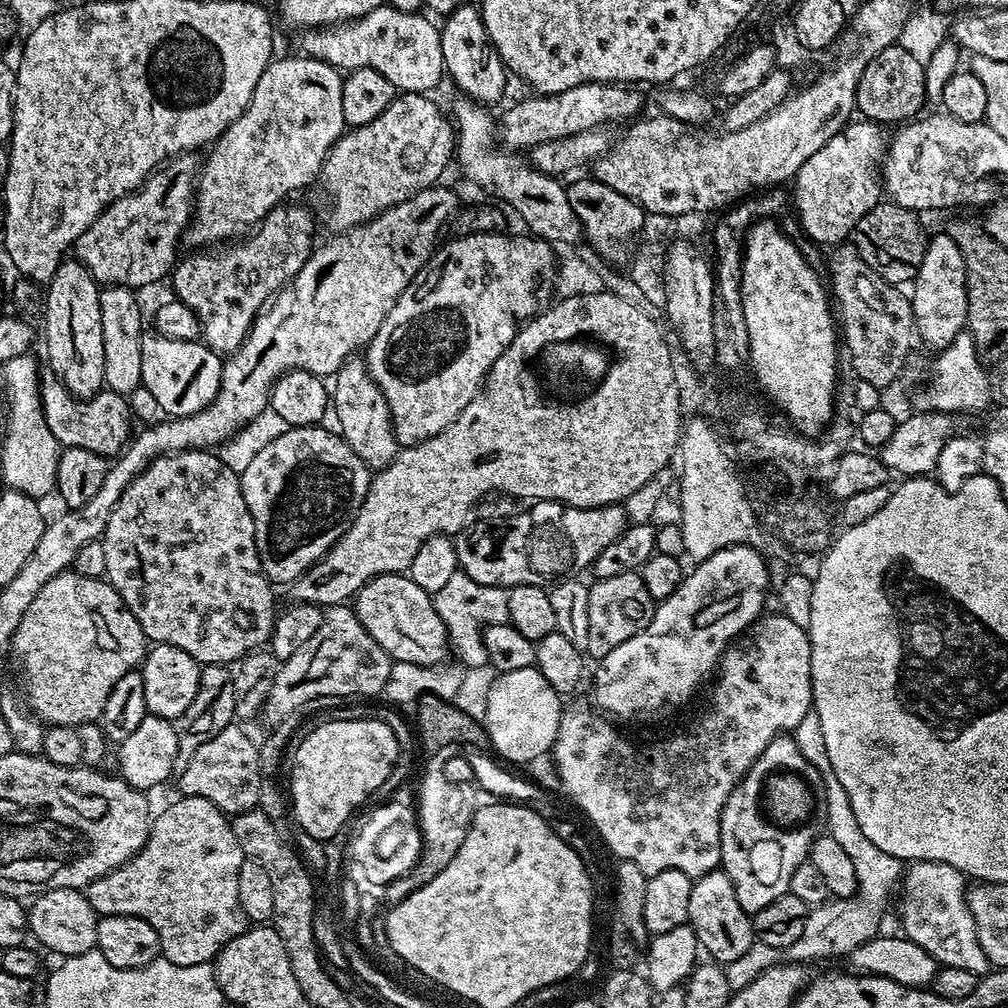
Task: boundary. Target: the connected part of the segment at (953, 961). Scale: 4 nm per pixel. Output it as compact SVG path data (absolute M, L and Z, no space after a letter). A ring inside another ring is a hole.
M929 860L911 861L903 869L902 887L904 893L900 896L900 924L903 935L909 940L918 942L926 954L936 959L937 965L949 968L959 966L961 970L970 970L978 978L989 971L990 965L982 950L982 942L978 942L978 930L974 926L974 914L968 905L968 888L964 873L954 870L954 866L946 866L942 862Z

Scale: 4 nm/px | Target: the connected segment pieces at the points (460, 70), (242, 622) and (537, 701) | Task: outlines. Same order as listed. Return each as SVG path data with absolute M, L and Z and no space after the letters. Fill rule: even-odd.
M461 3L458 10L443 17L439 29L447 79L449 81L452 79L460 94L474 104L493 106L492 104L498 103L508 88L510 73L486 34L486 26L480 17L479 7L475 3Z
M212 450L170 452L167 456L160 456L154 462L150 462L129 482L122 498L118 498L116 508L108 515L104 527L102 537L106 550L104 576L108 583L114 586L114 590L118 590L124 607L130 610L130 614L134 614L134 618L138 618L138 626L142 626L145 637L152 644L178 646L178 650L186 650L186 654L190 654L190 658L197 660L201 666L209 664L232 666L243 660L249 652L263 649L271 641L278 607L276 608L276 596L272 593L273 581L269 580L268 575L262 570L262 562L258 558L254 518L246 506L246 498L242 498L242 486L237 469L234 470L226 461L219 460L216 454Z
M535 666L501 672L495 678L497 680L488 688L482 715L482 723L495 755L521 766L527 766L538 755L549 755L560 729L561 693L556 692L546 678L542 678Z

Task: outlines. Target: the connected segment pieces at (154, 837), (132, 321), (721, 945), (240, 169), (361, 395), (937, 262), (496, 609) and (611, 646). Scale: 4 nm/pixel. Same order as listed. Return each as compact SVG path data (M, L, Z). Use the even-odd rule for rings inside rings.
M181 795L179 799L174 801L157 820L155 817L151 821L148 830L148 841L144 843L140 853L134 858L130 858L122 866L118 866L114 871L107 872L102 878L90 882L86 889L86 895L90 906L96 911L97 917L126 914L127 916L137 916L146 922L150 922L150 926L154 926L154 934L158 934L160 956L163 959L174 962L178 966L198 966L199 964L215 961L216 957L220 955L220 951L228 943L247 932L250 927L248 915L242 910L242 902L238 902L238 870L242 870L242 862L246 857L238 838L234 834L229 817L221 812L219 808L216 808L214 802L210 802L201 796Z
M110 284L101 287L100 305L102 306L102 366L104 367L104 388L109 392L117 392L119 396L128 397L134 390L142 387L142 342L140 339L146 334L144 328L144 316L140 313L140 304L136 301L137 293L130 288L123 288L120 284Z
M723 870L695 877L690 890L688 923L692 925L701 949L709 952L712 955L709 957L721 966L734 962L734 958L742 958L754 942L752 916L738 906L738 894L734 894L734 886Z
M297 55L270 61L266 70L262 70L262 78L258 78L258 86L254 86L254 94L244 113L211 145L208 160L206 156L194 185L194 211L186 232L187 243L189 240L196 244L192 246L220 246L249 235L270 210L281 207L282 202L291 197L288 196L291 192L319 177L329 150L344 135L341 69L313 56Z
M363 359L345 360L334 377L334 383L330 388L330 408L334 416L336 412L335 427L339 435L343 436L350 450L354 450L358 458L362 458L362 462L369 470L390 466L390 462L394 462L394 458L400 453L402 445L396 441L390 406L386 406L386 398L382 390L378 390L374 378L368 376Z
M947 234L933 235L926 246L926 254L922 258L922 266L918 270L916 279L910 284L910 299L912 303L915 335L920 336L935 350L943 350L954 342L959 332L965 331L968 322L968 291L966 290L966 262L962 262L962 250Z
M456 571L454 578L442 586L433 595L434 610L442 618L448 631L450 648L453 653L460 655L460 660L468 668L485 667L488 655L484 649L484 630L489 624L508 623L508 593L505 589L494 586L482 586L474 582L465 572Z
M639 572L618 574L615 578L596 580L588 589L590 598L590 638L586 638L586 652L593 661L599 662L610 650L615 650L626 642L626 638L634 638L650 622L654 611L654 602L650 598L650 590L646 590L646 582L642 582Z

